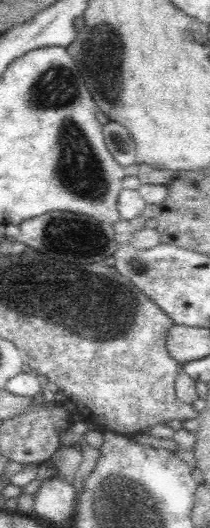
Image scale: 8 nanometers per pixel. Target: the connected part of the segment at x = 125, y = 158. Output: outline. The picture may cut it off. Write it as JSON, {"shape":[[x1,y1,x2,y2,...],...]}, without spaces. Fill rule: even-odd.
{"shape":[[110,120,102,127,104,134,104,143,108,151,116,158,120,166,126,167,136,161,136,146,134,138,126,128,118,122]]}

